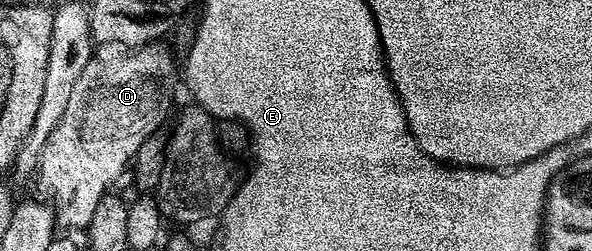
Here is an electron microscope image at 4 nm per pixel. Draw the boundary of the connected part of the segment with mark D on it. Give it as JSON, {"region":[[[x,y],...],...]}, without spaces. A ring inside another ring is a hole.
{"region":[[[150,44],[126,51],[122,60],[113,52],[116,51],[98,51],[87,62],[83,74],[79,74],[79,82],[75,82],[71,89],[71,98],[63,110],[63,118],[59,118],[59,126],[51,130],[51,138],[47,138],[37,163],[41,188],[46,192],[44,195],[60,227],[62,224],[65,228],[88,229],[95,206],[99,206],[99,202],[112,189],[112,182],[119,172],[130,167],[139,146],[143,146],[145,139],[164,125],[161,123],[169,112],[173,79],[179,76],[179,71],[170,64],[169,55]]]}

